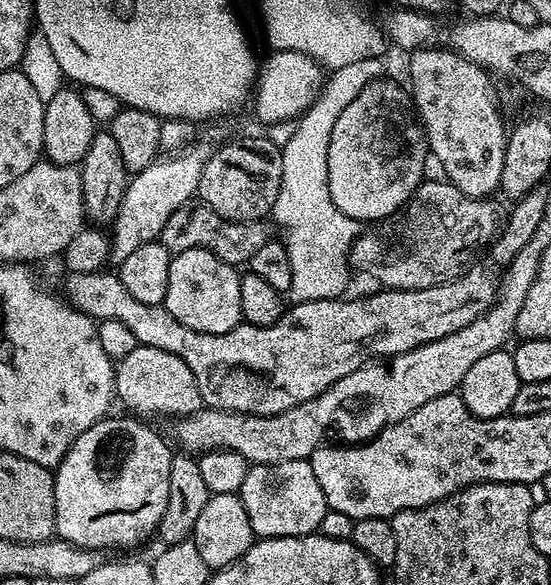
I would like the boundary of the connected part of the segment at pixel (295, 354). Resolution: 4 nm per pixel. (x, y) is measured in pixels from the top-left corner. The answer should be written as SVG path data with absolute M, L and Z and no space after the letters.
M483 263L472 266L467 273L452 281L434 285L428 289L385 289L371 293L364 301L306 301L300 305L292 304L269 327L257 327L246 323L239 324L221 335L209 335L177 323L164 305L140 303L129 295L125 283L121 283L118 272L100 271L98 273L67 273L62 292L65 300L77 311L89 315L95 322L117 319L129 331L133 331L136 342L145 347L158 347L177 355L193 371L201 399L208 409L221 409L224 413L248 413L251 417L268 417L289 411L317 395L321 395L331 384L345 379L353 371L364 368L366 357L385 357L392 359L400 353L409 352L419 345L439 340L463 327L469 327L478 317L485 316L499 296L500 278L495 277L494 268L486 269Z

